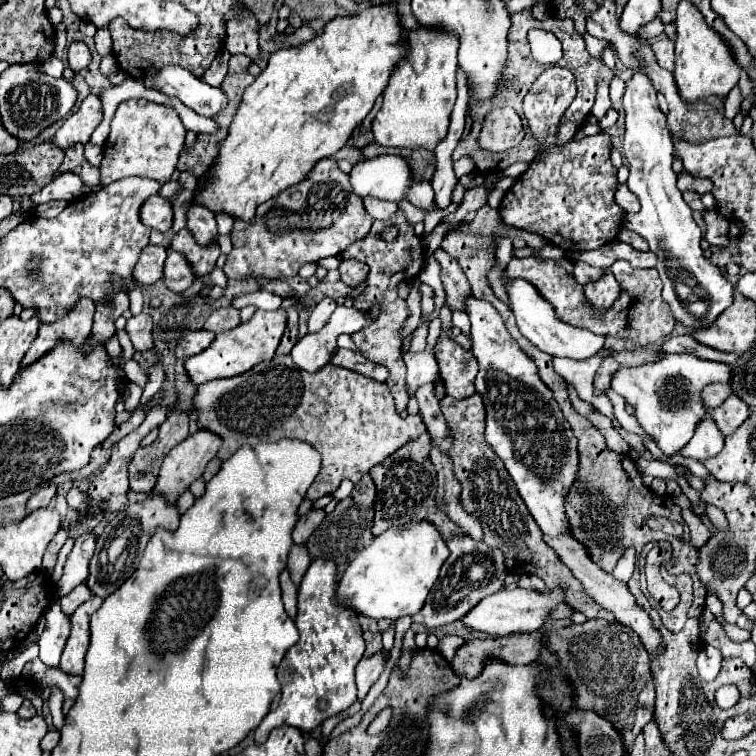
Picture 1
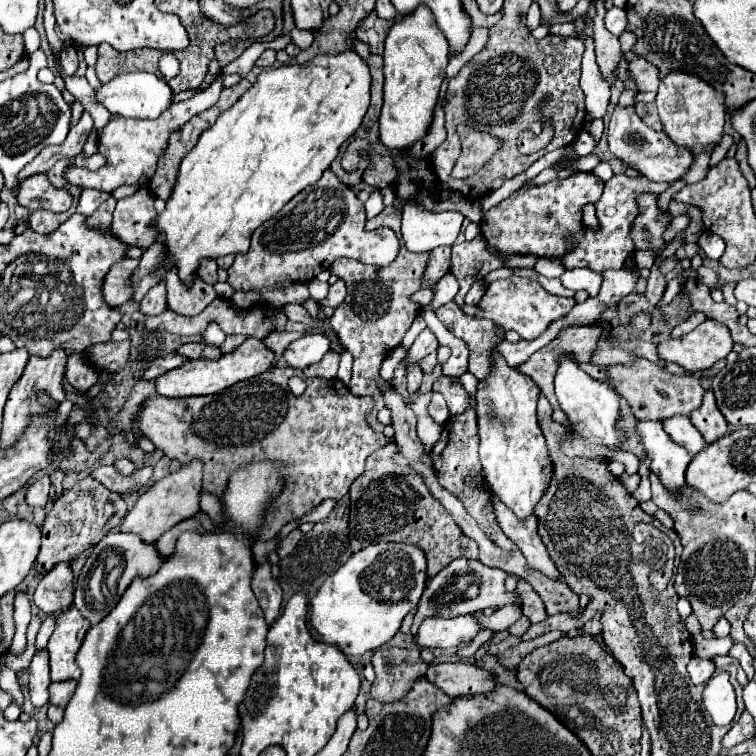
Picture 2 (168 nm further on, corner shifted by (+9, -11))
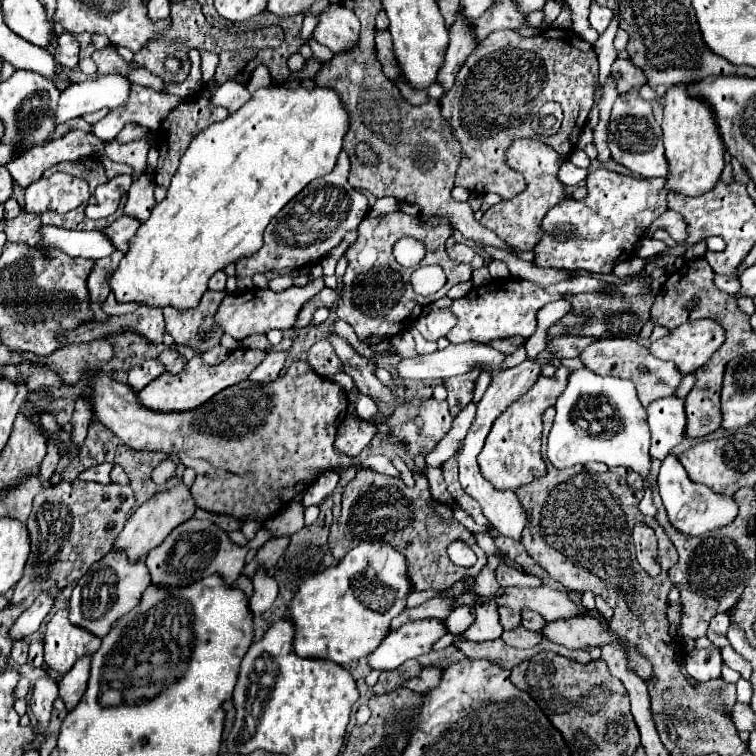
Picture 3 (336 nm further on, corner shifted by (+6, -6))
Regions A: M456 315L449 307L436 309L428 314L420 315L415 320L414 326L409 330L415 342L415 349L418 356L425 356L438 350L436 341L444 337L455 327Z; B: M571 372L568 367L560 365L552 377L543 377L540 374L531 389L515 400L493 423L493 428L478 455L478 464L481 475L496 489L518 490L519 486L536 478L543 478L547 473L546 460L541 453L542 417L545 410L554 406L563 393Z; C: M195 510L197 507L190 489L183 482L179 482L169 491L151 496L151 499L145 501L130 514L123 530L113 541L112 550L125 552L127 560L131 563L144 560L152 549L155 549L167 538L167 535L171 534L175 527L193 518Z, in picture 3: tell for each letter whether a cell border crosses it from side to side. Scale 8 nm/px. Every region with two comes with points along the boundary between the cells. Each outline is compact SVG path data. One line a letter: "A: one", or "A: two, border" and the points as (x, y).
A: two, border (414, 325), (425, 338), (435, 342)
B: one
C: one

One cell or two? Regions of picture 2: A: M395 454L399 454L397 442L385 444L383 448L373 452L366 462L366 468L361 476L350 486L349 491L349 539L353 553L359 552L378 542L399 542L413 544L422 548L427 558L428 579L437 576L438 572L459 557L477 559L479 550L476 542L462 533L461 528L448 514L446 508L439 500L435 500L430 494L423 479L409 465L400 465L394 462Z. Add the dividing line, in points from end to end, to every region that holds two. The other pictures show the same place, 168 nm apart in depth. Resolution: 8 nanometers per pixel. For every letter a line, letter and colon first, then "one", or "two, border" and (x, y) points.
A: one

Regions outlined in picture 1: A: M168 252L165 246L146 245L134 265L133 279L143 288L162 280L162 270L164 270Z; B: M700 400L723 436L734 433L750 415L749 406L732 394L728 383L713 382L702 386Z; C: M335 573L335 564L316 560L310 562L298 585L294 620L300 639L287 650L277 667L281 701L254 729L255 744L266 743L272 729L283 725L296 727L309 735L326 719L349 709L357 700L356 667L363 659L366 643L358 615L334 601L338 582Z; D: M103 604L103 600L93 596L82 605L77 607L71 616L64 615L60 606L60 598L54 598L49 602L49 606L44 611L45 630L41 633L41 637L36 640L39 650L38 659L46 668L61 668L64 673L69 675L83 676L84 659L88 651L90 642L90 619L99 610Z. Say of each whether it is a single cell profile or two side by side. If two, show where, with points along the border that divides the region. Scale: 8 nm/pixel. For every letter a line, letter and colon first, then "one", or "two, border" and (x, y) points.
A: one
B: two, border (732, 394), (729, 394), (716, 407), (709, 407), (707, 409)
C: one
D: two, border (70, 616), (69, 633), (60, 654), (58, 667)

